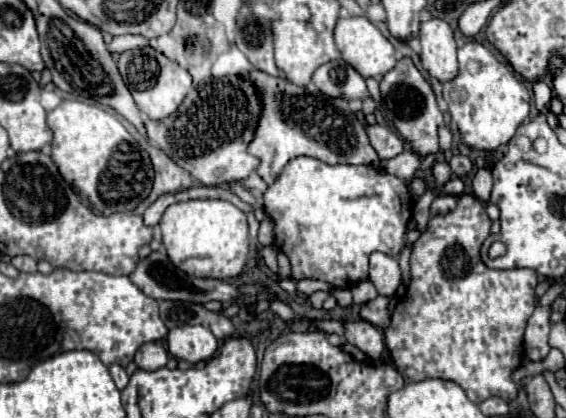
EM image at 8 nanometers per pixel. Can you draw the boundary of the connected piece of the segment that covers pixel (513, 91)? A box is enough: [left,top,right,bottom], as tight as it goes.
[443,42,531,150]

